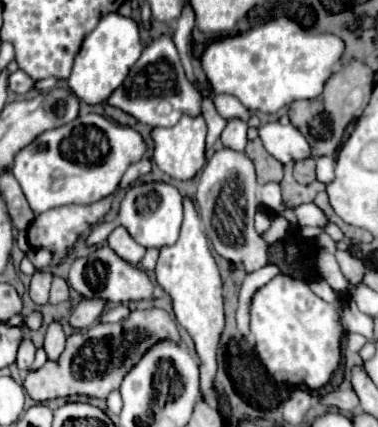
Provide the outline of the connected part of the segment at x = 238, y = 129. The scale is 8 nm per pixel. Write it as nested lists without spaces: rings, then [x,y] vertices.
[[[231,119],[225,127],[225,131],[221,133],[221,141],[225,147],[235,149],[235,151],[245,151],[247,145],[247,123],[239,121],[239,119]]]

